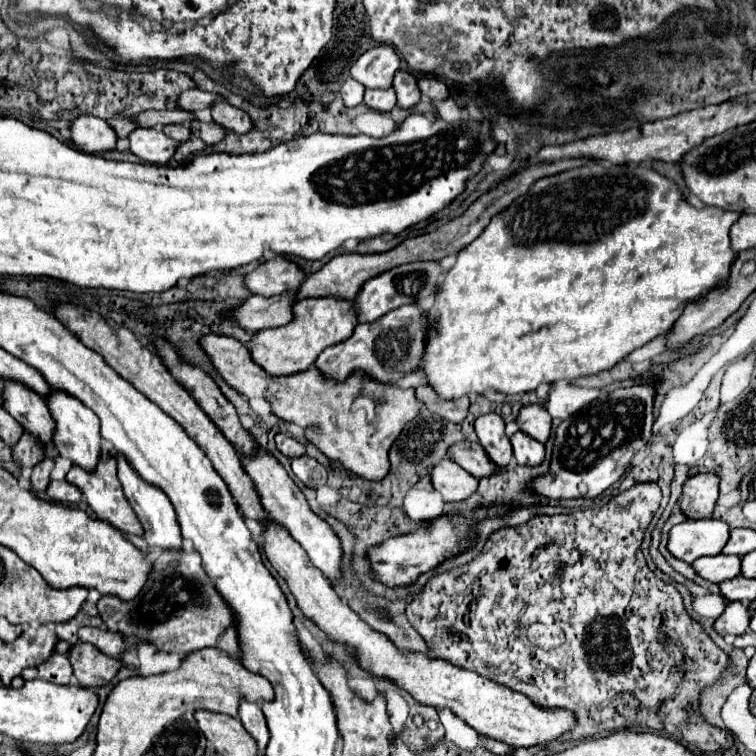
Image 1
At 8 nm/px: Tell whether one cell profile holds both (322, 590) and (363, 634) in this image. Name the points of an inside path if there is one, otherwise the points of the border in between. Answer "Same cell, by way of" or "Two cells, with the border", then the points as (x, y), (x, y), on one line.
Same cell, by way of (337, 621)

